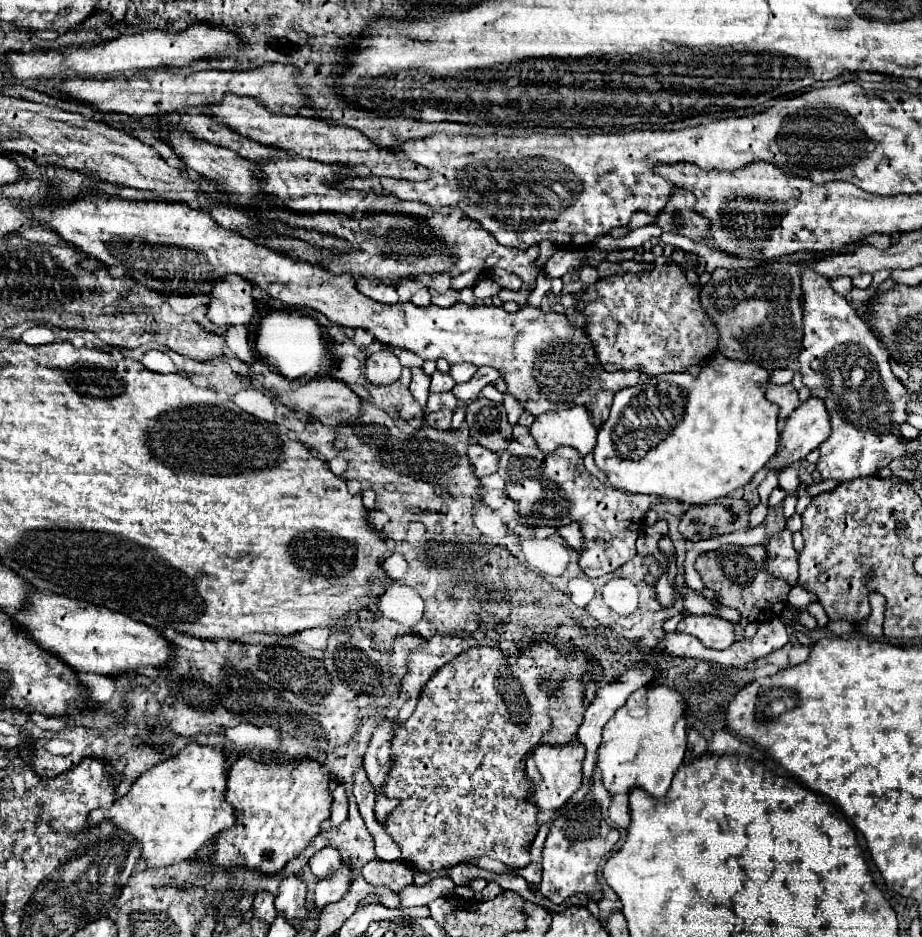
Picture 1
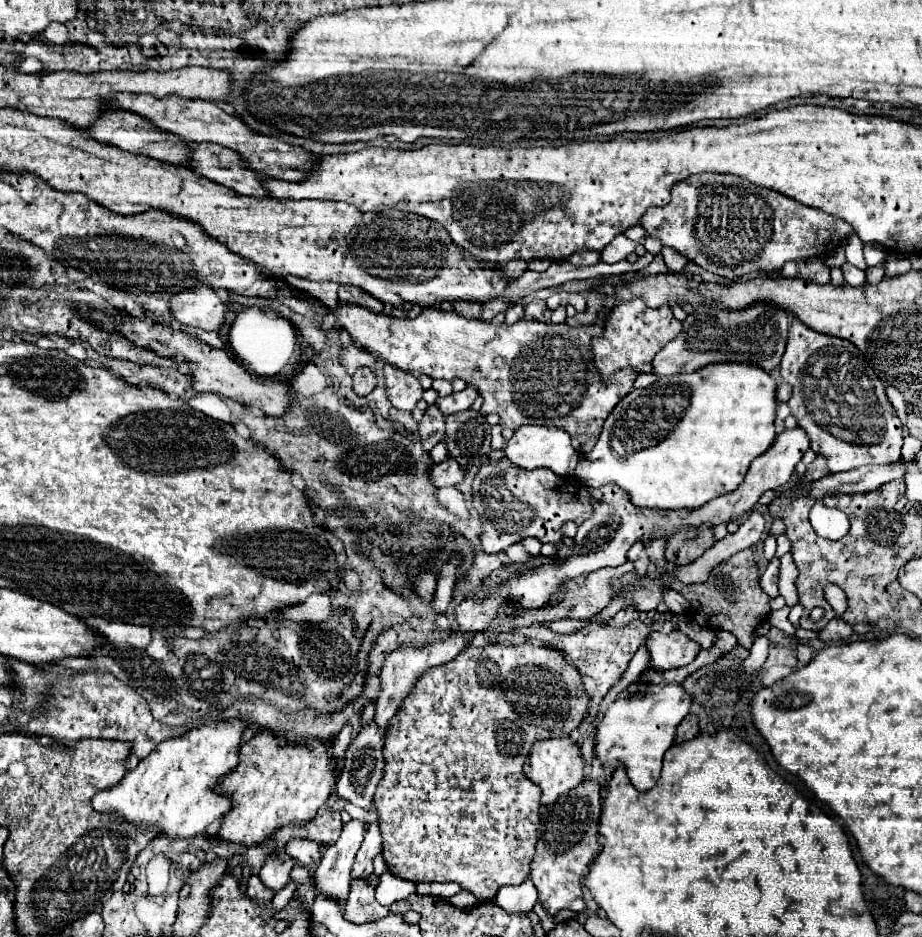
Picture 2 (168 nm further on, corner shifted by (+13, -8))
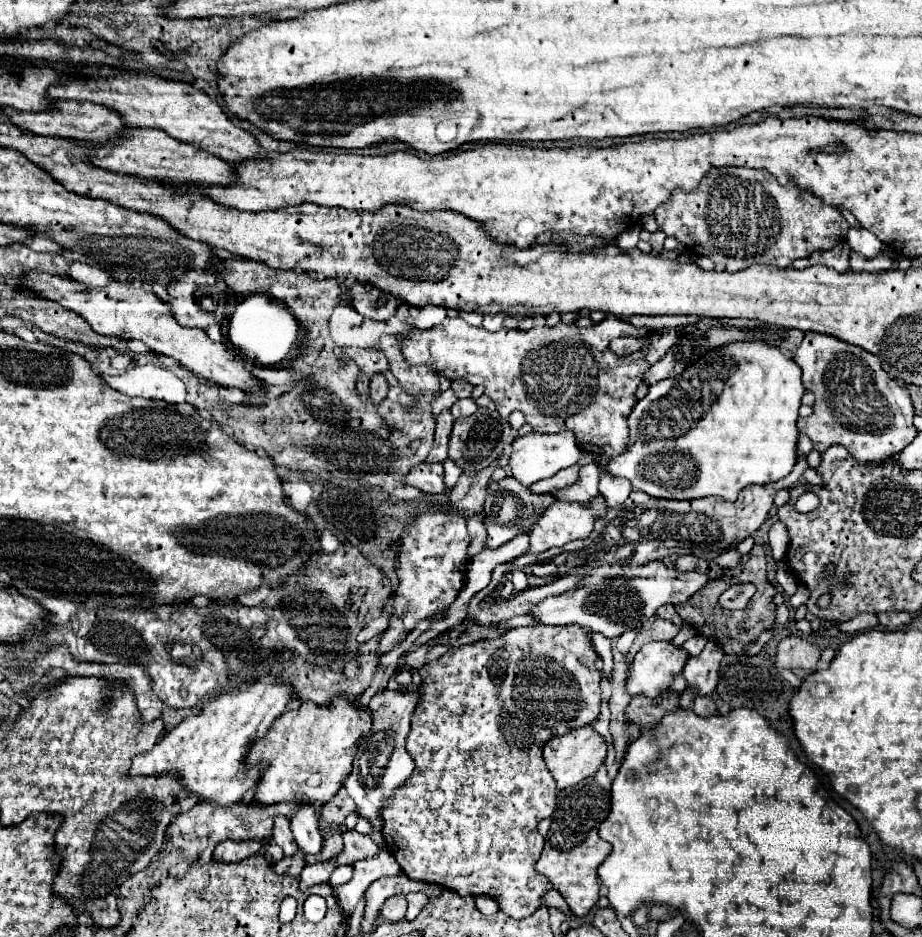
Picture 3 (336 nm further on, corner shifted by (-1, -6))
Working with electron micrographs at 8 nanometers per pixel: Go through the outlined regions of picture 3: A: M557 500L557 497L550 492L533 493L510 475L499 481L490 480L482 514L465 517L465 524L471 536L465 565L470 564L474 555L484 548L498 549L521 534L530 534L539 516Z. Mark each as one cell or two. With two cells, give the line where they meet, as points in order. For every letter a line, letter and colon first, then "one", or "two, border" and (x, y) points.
A: two, border (482, 513), (485, 530), (486, 547)

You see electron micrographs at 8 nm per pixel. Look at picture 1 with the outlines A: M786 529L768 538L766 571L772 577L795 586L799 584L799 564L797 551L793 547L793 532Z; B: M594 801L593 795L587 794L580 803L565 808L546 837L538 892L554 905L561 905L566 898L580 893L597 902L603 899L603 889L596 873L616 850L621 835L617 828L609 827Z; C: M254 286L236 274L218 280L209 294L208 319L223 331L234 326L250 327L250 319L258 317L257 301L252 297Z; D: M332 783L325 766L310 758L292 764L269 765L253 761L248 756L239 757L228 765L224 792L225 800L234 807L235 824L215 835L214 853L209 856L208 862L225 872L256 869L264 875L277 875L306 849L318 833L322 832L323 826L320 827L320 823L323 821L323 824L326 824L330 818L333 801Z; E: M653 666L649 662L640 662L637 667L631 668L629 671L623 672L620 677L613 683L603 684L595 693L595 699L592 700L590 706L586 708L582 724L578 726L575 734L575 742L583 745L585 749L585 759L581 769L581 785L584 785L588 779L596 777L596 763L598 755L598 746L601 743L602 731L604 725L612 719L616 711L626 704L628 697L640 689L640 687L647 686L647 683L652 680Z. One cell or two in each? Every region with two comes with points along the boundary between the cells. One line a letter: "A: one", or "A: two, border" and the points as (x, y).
A: one
B: one
C: one
D: one
E: one

